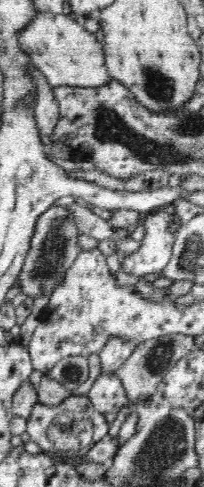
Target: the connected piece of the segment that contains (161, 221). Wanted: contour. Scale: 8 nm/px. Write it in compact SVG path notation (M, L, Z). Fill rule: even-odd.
M166 212L142 215L140 222L145 228L145 236L139 247L121 262L121 268L129 275L151 275L160 273L171 261L175 233L169 231L174 222Z

